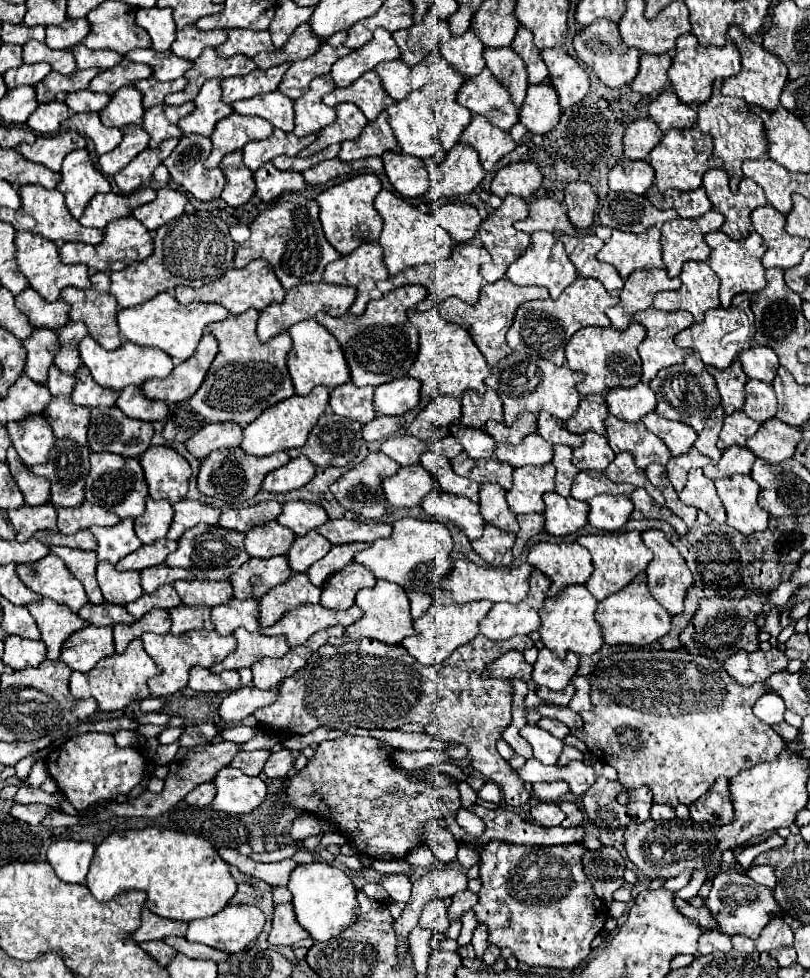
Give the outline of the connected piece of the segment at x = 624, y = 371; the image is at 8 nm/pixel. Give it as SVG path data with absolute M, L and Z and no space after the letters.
M631 323L625 331L617 331L613 327L583 327L571 337L565 349L567 365L573 371L585 373L585 381L577 385L581 395L589 393L605 393L613 387L631 387L641 381L641 359L637 353L639 343L645 339L645 327L639 323Z

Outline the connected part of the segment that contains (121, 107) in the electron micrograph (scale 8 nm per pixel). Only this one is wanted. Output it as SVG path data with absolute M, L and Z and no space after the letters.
M133 85L121 87L113 97L111 103L101 111L101 121L107 127L125 127L129 123L141 125L143 123L143 105L141 105L143 93L135 89Z

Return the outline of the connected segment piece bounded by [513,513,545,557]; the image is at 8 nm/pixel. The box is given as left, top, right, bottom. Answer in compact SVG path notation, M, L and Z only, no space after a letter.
M529 513L529 515L517 515L517 521L519 521L519 533L517 533L517 539L515 539L515 547L513 547L513 557L519 557L525 543L537 535L539 531L543 531L543 523L545 523L545 517L541 513Z

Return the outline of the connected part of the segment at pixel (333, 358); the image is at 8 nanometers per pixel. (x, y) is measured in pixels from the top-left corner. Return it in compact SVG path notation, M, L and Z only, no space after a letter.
M305 319L303 323L301 321L295 323L289 329L289 335L293 341L293 347L287 355L287 365L289 365L289 375L293 379L295 391L299 395L307 395L315 385L325 385L325 387L333 389L337 385L351 381L349 367L345 363L345 357L343 357L343 351L339 347L337 339L323 325L319 325L315 319Z

